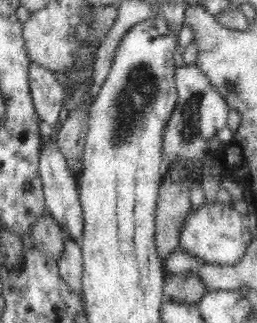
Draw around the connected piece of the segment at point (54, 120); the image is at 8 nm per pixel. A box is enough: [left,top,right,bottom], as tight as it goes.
[28,62,64,130]

